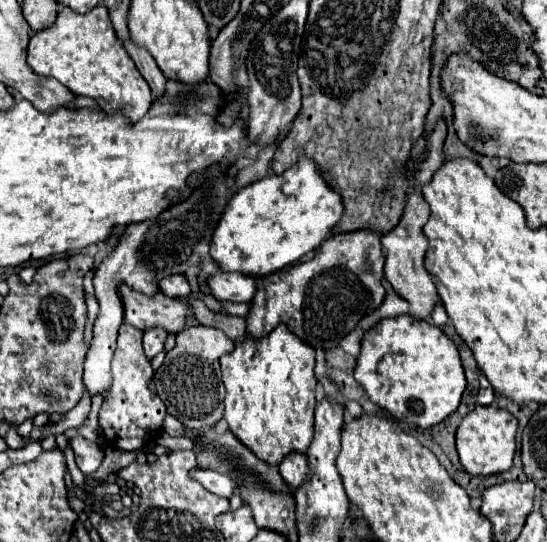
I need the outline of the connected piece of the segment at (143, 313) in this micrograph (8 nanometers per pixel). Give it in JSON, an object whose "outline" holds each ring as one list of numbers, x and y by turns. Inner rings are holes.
{"outline":[[120,286,120,296,124,300,124,322,140,330,160,326,168,334,178,334,186,328,186,320,194,316,188,300,168,298,162,292,146,296]]}

